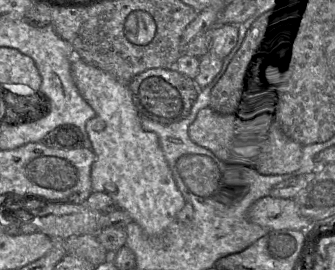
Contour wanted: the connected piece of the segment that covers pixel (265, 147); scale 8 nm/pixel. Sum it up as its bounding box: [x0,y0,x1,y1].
[189,106,302,175]

